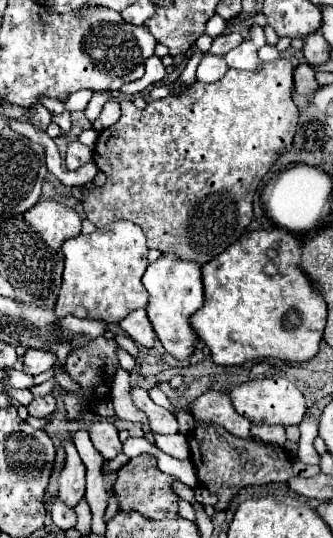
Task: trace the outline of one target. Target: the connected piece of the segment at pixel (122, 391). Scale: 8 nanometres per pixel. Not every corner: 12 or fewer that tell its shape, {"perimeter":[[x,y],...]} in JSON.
{"perimeter":[[118,369],[112,403],[118,419],[140,421],[144,439],[154,443],[148,417],[130,397],[130,375]]}

